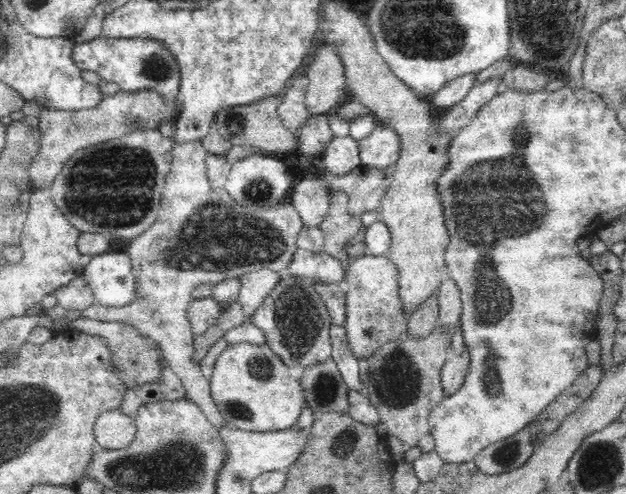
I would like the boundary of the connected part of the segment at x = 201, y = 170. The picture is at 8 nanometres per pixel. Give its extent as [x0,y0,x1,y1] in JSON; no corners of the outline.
[41,139,303,429]

